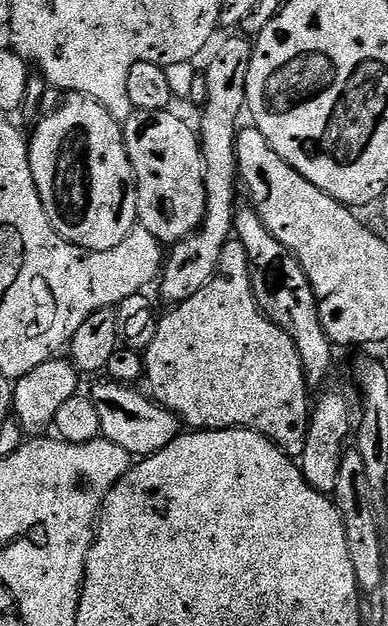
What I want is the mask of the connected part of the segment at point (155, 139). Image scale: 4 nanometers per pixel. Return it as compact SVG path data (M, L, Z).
M169 109L134 111L123 122L125 150L137 178L137 219L140 228L151 231L162 243L176 243L200 230L205 220L207 195L205 194L205 160L201 157L198 134L181 117Z

